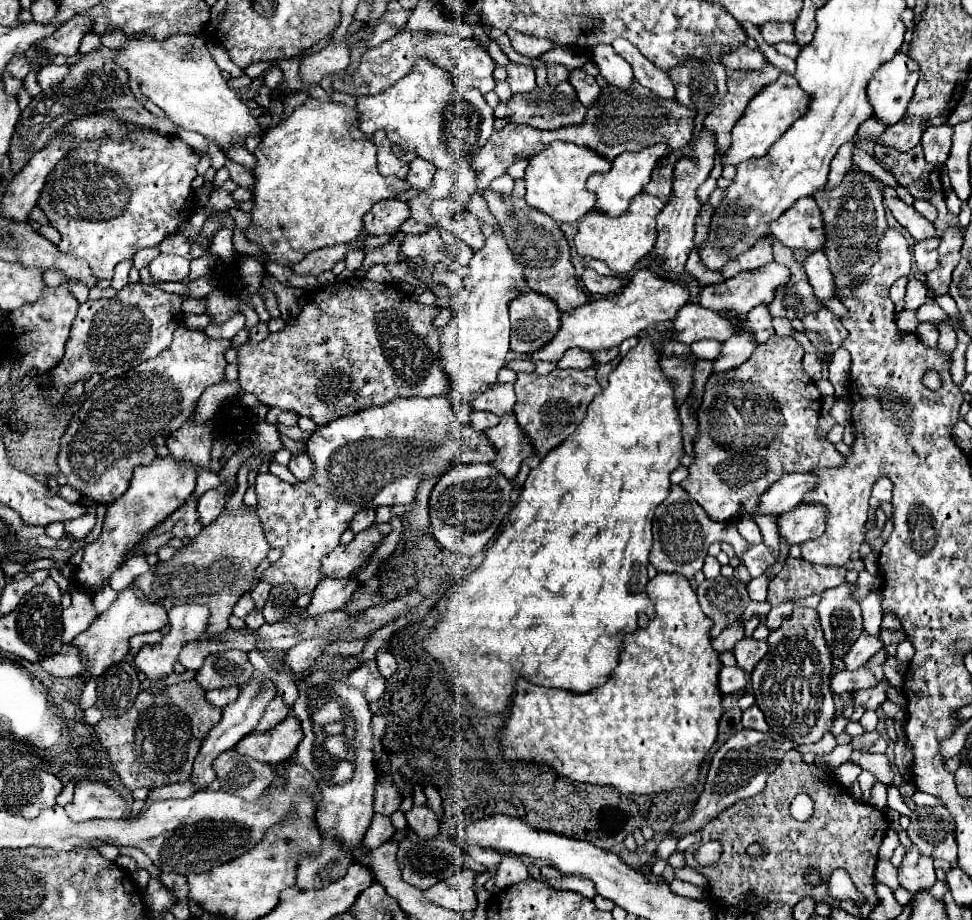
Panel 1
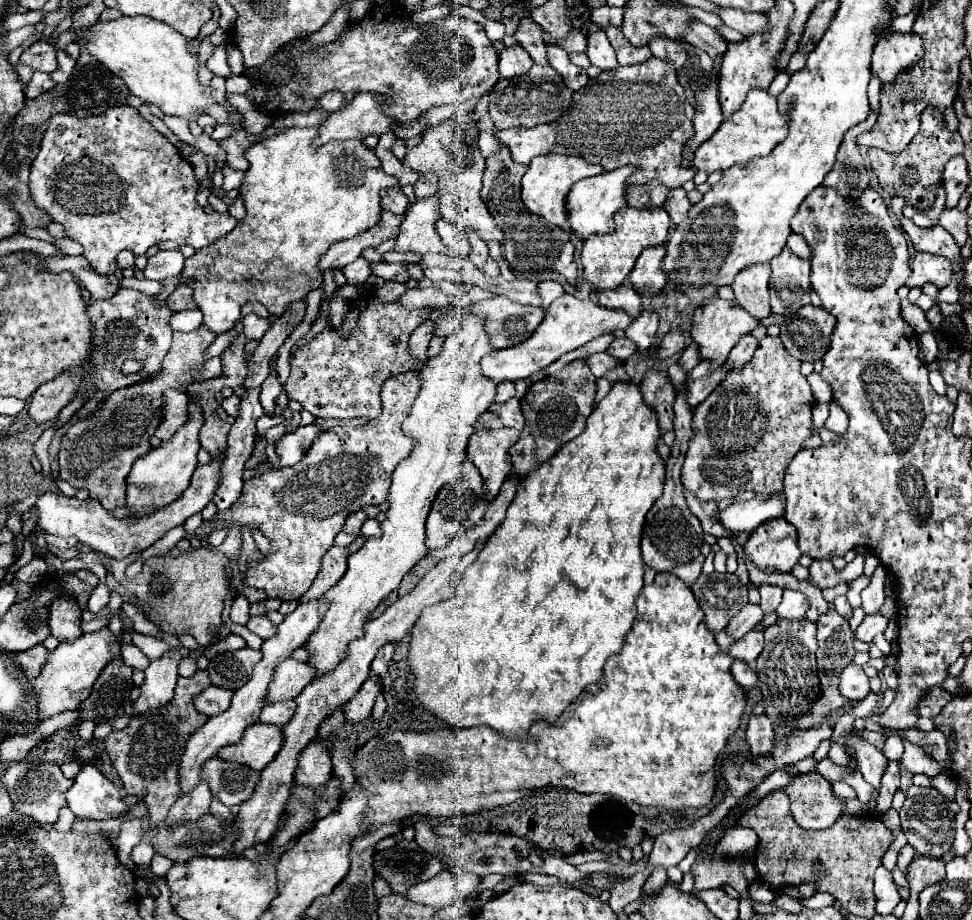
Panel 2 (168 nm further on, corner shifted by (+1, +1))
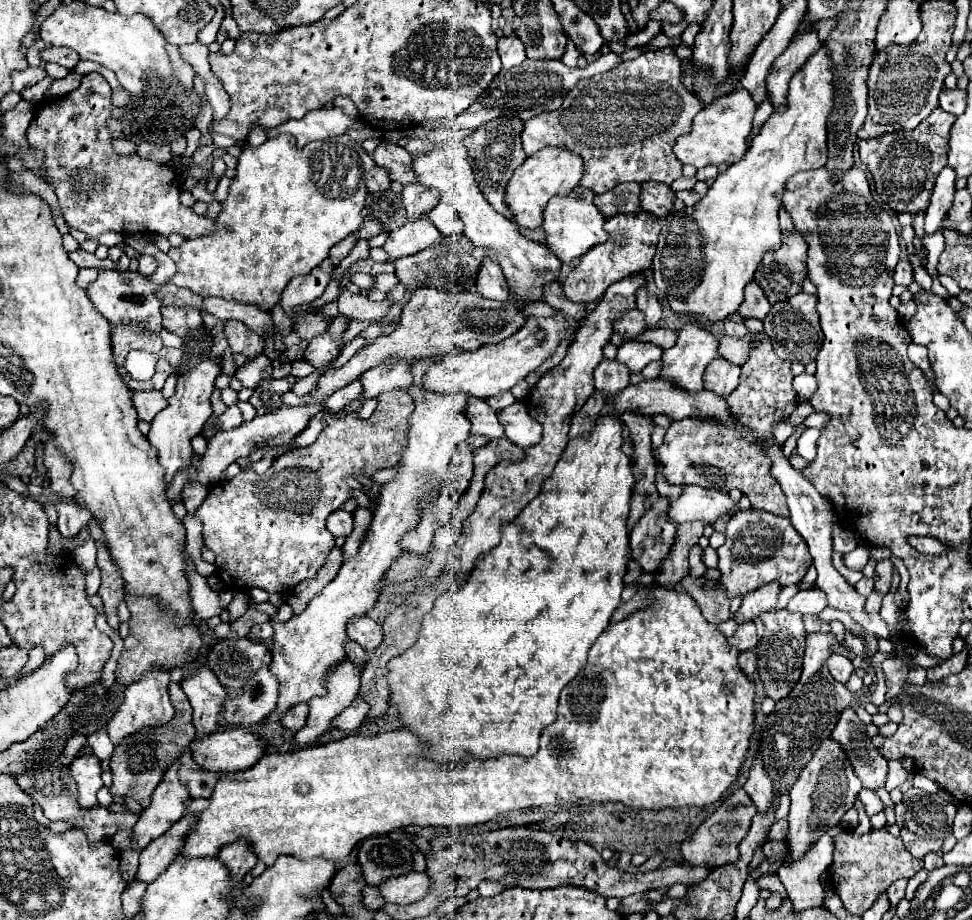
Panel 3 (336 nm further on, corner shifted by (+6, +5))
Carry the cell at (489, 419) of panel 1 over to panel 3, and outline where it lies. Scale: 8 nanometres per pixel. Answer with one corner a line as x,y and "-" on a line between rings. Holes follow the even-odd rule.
470,398
466,408
464,408
464,414
472,424
472,434
480,434
480,436
486,436
490,440
504,436
502,424
498,422
498,416
496,416
496,410
492,410
486,404
486,400

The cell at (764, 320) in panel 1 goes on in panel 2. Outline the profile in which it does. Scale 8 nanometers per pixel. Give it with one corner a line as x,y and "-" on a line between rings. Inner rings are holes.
753,334
743,336
743,338
735,344
735,348
731,350
731,354
729,354
729,358
727,358
729,364
731,364
731,370
737,370
737,368
741,368
745,362
749,362
757,346
759,346
759,340
757,340

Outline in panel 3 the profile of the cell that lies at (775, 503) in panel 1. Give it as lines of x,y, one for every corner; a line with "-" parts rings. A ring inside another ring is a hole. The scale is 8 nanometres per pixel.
684,486
678,500
670,502
670,520
676,524
684,522
706,522
714,524
724,514
736,514
738,506
736,502
718,492
718,490
706,490
702,486

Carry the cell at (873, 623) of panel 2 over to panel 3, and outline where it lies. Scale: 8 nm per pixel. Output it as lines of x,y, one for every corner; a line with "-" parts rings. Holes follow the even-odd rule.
874,590
874,592
866,598
866,612
868,612
868,614
876,614
876,612
880,612
882,598
884,598
884,594
878,592
878,590

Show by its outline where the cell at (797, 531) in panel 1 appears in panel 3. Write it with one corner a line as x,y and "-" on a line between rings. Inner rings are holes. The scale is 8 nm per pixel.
750,508
728,520
726,542
718,548
718,570
722,572
720,584
730,598
746,596
768,582
798,584
808,568
810,552
806,552
806,542
794,532
788,518

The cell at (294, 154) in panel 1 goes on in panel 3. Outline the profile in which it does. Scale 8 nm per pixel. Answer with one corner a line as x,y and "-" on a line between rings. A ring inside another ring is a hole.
278,134
258,148
244,146
228,198
222,202
222,212
214,222
214,232
184,240
178,248
168,250
178,266
168,284
188,288
202,297
220,296
224,300
254,304
266,312
272,310
294,276
310,274
310,270
328,258
332,246
348,234
358,232
364,222
360,214
366,200
364,176
372,168
374,160
348,134
312,142
306,148
296,148
290,134

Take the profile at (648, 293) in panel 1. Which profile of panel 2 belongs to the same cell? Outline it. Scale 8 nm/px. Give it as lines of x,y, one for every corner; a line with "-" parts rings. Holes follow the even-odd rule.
565,292
561,298
557,298
545,310
545,320
531,334
531,340
525,340
517,346
511,346
511,348
505,348
505,350
495,350
495,352
487,354
481,360
481,372
485,376
489,376
491,380
495,380
497,384
505,382
505,380
515,382
515,380
527,378
533,372
545,370
549,364
553,364
563,354
571,352
579,346
585,346
587,342
591,342
597,336
613,334
615,330
627,330
631,322
633,322
633,318
627,316
625,312
595,306
591,300
579,300
573,294

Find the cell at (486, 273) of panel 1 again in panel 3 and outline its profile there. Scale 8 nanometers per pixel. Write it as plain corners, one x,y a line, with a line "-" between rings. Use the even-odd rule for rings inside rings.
422,390
424,394
424,402
416,402
416,410
412,412
412,416
408,418
408,424
410,424
410,430
408,430
408,446
406,450
402,452
402,466
400,466
400,472
396,474
396,478
388,484
384,484
384,490
382,490
382,496
380,496
380,502
378,502
378,508
374,510
374,520
370,524
370,532
366,536
366,540
360,544
360,550
358,554
344,562
338,576
318,594
310,600
308,608
296,616
296,618
290,618
288,622
274,622
274,660
270,664
270,670
274,670
274,676
278,676
278,682
280,682
280,688
278,688
278,704
276,704
276,710
264,720
264,732
262,732
262,744
266,746
282,746
284,744
284,728
282,728
282,712
288,712
294,704
300,704
300,702
308,702
310,698
314,696
324,696
326,694
326,688
322,686
322,678
328,674
328,670
338,664
340,660
346,658
346,642
350,640
346,636
346,622
354,616
364,616
372,606
374,602
378,600
378,592
380,588
384,586
382,584
382,578
386,574
386,570
390,568
390,564
402,556
402,548
398,546
398,540
402,538
402,534
410,528
416,528
418,524
418,516
420,516
420,510
416,508
416,502
418,498
428,498
432,496
432,490
438,488
444,480
446,480
446,472
448,472
448,464
450,464
450,458
452,458
452,452
454,448
468,438
470,434
470,422
468,418
464,416
464,408
466,408
466,402
468,402
468,396
446,396
446,394
434,394
434,392
426,392

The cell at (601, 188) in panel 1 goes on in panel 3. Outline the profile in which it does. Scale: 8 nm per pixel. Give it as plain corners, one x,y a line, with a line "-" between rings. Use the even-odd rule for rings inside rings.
576,188
568,196
554,196
548,206
542,210
542,230
546,232
546,248
562,262
572,264
578,262
580,256
584,256
590,248
604,244
608,240
608,234
604,232
606,218
598,212
598,208
592,204
594,192

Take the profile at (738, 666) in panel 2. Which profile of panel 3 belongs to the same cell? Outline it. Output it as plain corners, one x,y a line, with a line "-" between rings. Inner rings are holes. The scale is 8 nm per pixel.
740,652
738,664
746,676
752,676
756,672
756,654
754,652

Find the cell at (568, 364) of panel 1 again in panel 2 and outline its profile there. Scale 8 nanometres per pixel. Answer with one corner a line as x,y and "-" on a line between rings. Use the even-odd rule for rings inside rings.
603,352
603,354
589,354
589,356
583,358
583,360
587,360
587,366
591,368
593,376
597,376
597,378
601,378
607,370
611,370
613,366
619,364
617,358
609,356
609,354
605,354
605,352

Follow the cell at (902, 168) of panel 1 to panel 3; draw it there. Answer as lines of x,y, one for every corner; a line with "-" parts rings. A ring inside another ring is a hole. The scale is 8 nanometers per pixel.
936,108
924,122
920,122
910,132
890,132
872,140
858,142
860,160
864,166
868,166
872,174
876,190
874,200
878,200
878,204
894,212
910,212
910,214
918,214
928,208
934,180
938,172
946,166
950,126
954,124
954,120
956,120
954,114

